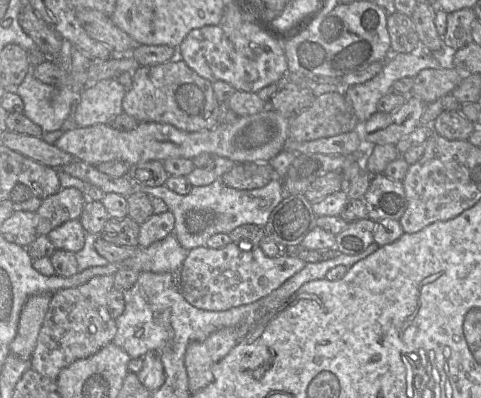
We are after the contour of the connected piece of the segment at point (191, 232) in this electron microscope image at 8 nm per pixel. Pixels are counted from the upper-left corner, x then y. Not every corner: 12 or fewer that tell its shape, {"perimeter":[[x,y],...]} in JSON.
{"perimeter":[[281,178],[252,190],[221,179],[162,199],[187,251],[245,224],[264,227],[284,198]]}

